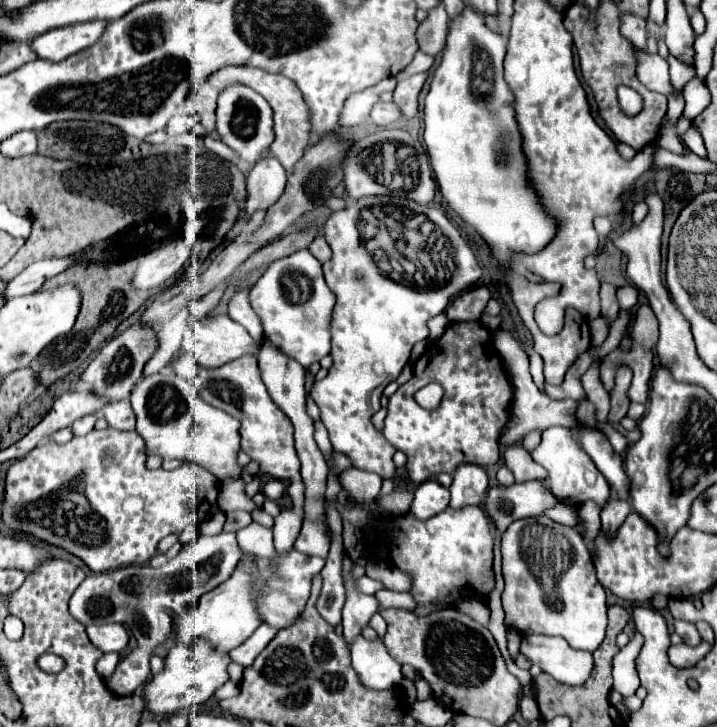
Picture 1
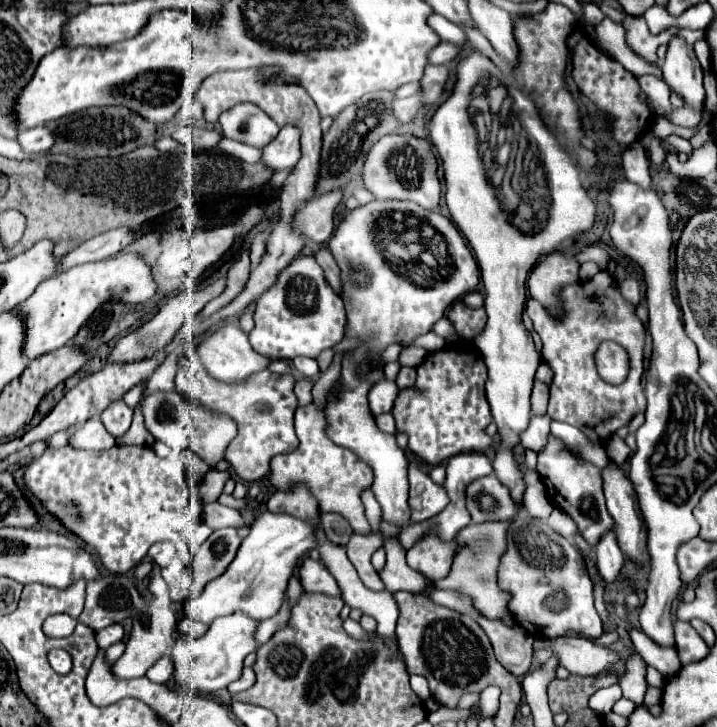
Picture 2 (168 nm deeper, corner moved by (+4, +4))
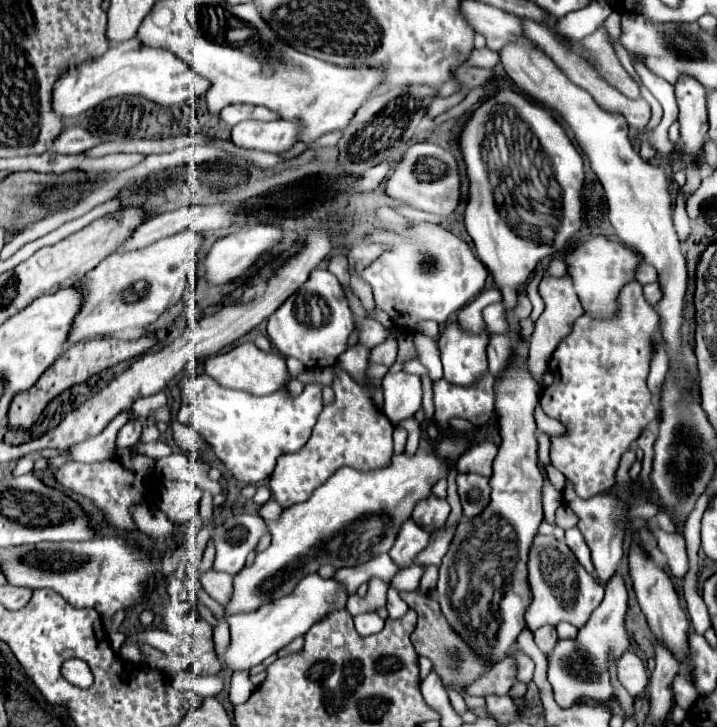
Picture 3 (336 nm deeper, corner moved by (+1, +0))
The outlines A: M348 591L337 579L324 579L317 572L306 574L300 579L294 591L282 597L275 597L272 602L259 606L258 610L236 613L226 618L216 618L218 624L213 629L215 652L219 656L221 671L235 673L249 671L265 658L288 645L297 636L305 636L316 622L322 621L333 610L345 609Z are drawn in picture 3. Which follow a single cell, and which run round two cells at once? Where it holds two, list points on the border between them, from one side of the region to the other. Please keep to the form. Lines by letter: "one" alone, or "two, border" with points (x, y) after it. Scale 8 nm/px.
A: two, border (228, 622), (228, 642), (220, 656)

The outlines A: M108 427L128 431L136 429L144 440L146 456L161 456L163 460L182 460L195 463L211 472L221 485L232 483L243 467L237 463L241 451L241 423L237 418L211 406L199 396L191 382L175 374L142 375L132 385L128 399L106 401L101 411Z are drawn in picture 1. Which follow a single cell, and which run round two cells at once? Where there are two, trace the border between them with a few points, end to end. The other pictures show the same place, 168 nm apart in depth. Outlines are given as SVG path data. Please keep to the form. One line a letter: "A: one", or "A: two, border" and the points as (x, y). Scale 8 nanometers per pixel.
A: two, border (128, 398), (134, 412), (136, 428)

